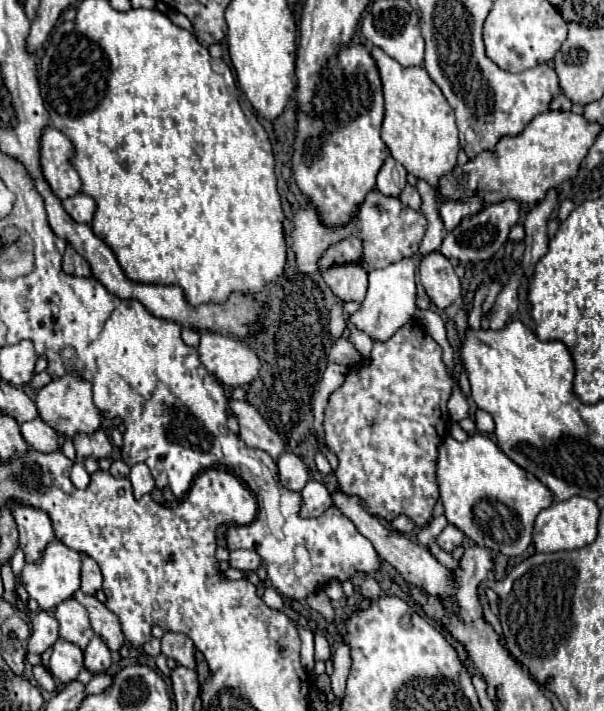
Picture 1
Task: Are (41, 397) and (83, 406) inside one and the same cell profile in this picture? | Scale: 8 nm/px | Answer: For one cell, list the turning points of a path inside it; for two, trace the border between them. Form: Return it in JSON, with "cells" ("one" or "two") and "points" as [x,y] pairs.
{"cells":"one","points":[[66,411]]}

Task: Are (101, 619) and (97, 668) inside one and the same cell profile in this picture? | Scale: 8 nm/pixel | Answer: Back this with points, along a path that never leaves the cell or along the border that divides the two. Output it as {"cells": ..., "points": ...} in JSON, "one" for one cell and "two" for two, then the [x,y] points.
{"cells":"two","points":[[95,635],[99,636],[100,638],[102,638],[104,642],[106,642],[108,648],[111,650],[111,653],[114,655]]}

